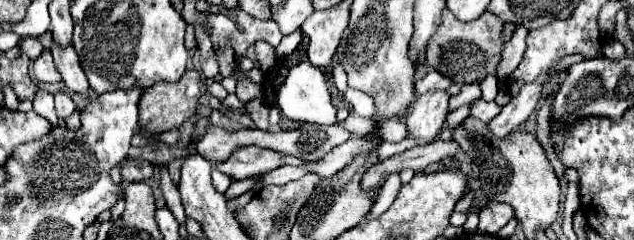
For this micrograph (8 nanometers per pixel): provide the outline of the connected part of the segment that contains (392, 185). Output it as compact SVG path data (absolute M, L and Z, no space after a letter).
M392 174L392 176L388 176L388 182L382 186L382 190L380 190L380 198L378 198L378 202L374 204L372 210L366 215L366 220L371 220L374 218L378 218L380 214L386 212L390 206L392 206L392 202L396 200L396 194L398 194L398 190L400 190L400 174Z

